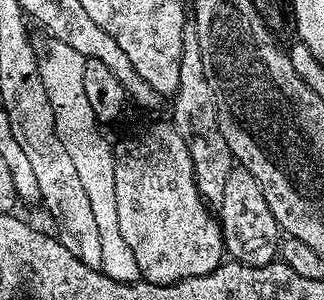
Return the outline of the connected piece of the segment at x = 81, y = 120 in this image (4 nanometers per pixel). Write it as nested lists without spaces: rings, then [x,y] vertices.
[[[46,40],[45,50],[42,48],[39,53],[41,63],[41,78],[43,87],[47,87],[47,99],[51,99],[51,107],[55,115],[55,127],[59,135],[59,143],[67,150],[67,155],[71,155],[75,171],[79,175],[79,180],[83,182],[83,188],[87,199],[91,199],[91,212],[95,214],[95,223],[99,230],[101,249],[103,251],[103,263],[100,270],[106,273],[111,279],[119,283],[133,283],[142,280],[139,271],[139,263],[135,263],[135,255],[131,252],[131,247],[127,247],[127,239],[119,231],[119,207],[115,207],[115,159],[113,158],[113,145],[99,130],[99,122],[95,119],[95,111],[91,111],[91,103],[87,99],[87,91],[83,87],[83,67],[85,58],[79,55],[72,47],[67,47],[67,43]]]

